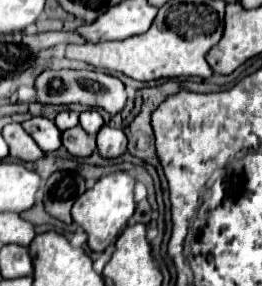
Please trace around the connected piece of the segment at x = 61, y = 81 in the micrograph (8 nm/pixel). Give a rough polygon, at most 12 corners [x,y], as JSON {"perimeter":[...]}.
{"perimeter":[[45,70],[41,104],[101,106],[127,100],[119,78],[97,70]]}

